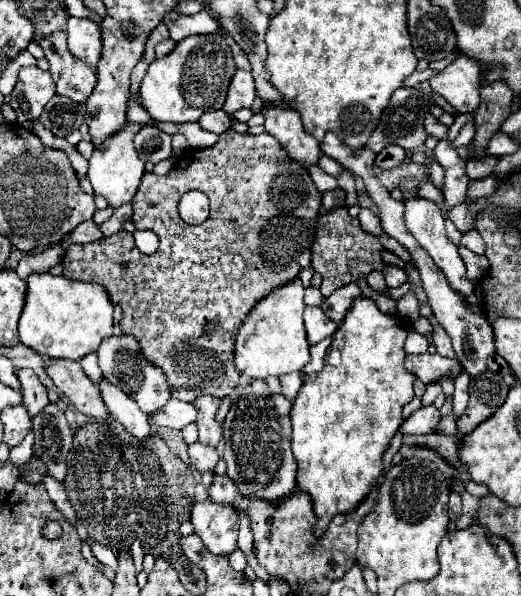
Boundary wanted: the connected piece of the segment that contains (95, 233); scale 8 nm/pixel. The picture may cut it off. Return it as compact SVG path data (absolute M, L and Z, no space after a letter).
M84 221L62 241L62 247L66 249L72 243L92 243L92 241L98 241L100 237L102 237L100 227L94 221Z

